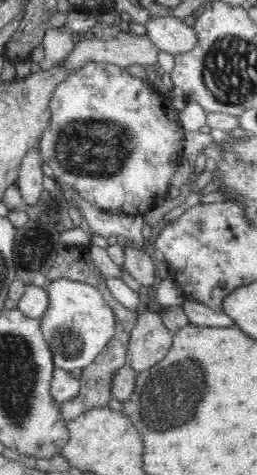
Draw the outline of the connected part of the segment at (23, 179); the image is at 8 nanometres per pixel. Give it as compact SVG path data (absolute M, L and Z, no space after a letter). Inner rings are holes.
M39 146L27 151L20 164L19 180L17 186L22 196L23 206L28 209L39 200L43 192L43 170L41 169L41 156Z

